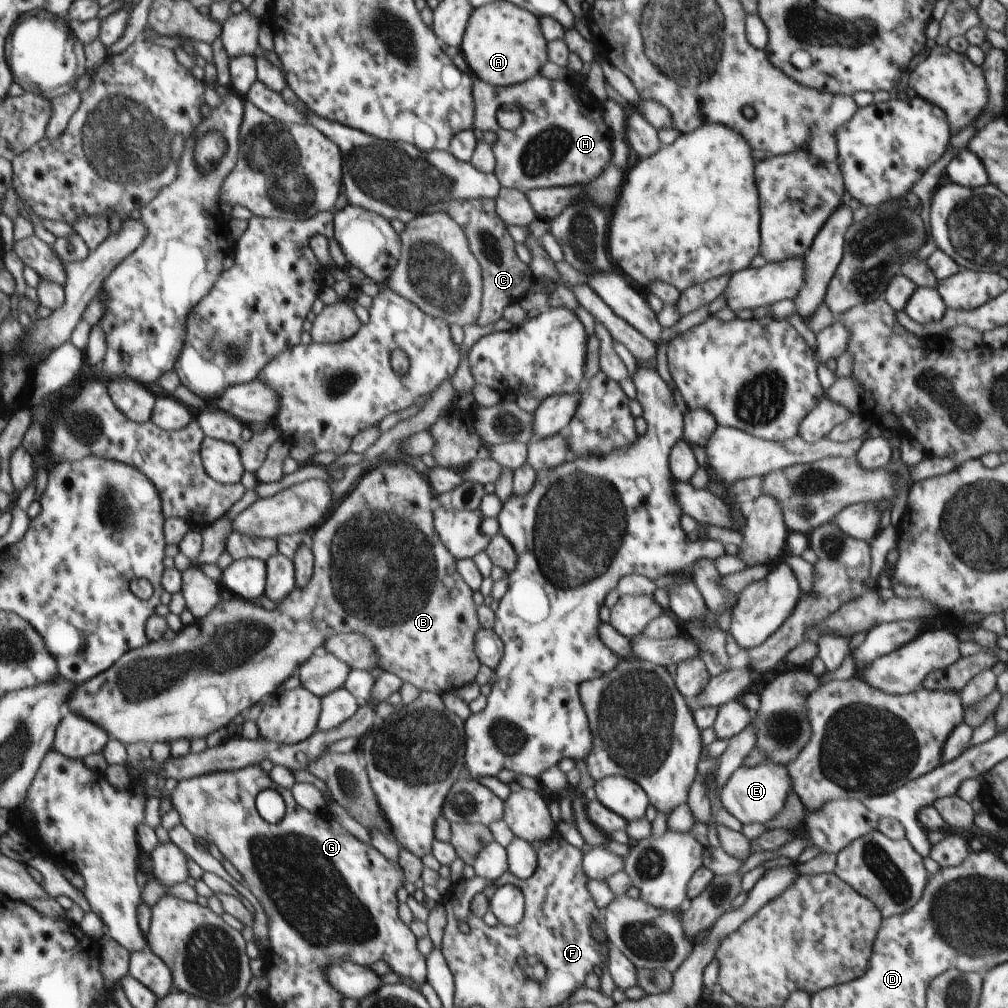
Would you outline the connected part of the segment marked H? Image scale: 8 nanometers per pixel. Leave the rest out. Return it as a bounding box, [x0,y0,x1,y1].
[472,76,612,191]

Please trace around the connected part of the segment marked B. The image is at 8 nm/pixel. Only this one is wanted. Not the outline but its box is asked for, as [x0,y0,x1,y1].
[68,460,481,746]

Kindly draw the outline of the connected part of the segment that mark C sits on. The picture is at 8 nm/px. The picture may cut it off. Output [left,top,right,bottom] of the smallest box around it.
[446,198,536,327]

